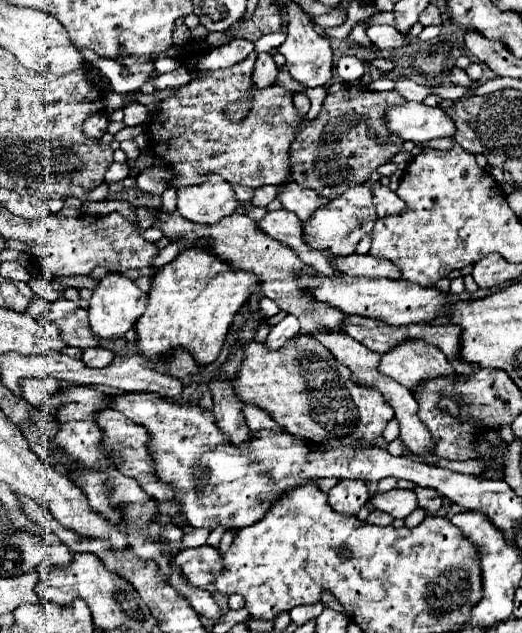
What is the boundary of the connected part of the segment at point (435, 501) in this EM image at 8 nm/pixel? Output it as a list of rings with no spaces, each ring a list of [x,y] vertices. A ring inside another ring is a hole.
[[[399,481],[397,487],[401,487],[401,489],[413,489],[415,495],[417,495],[419,507],[425,509],[425,511],[431,513],[431,515],[437,513],[437,511],[441,509],[441,505],[443,505],[443,499],[441,499],[441,495],[439,495],[435,489],[425,489],[425,487],[413,485],[413,483],[409,483],[409,481]]]

